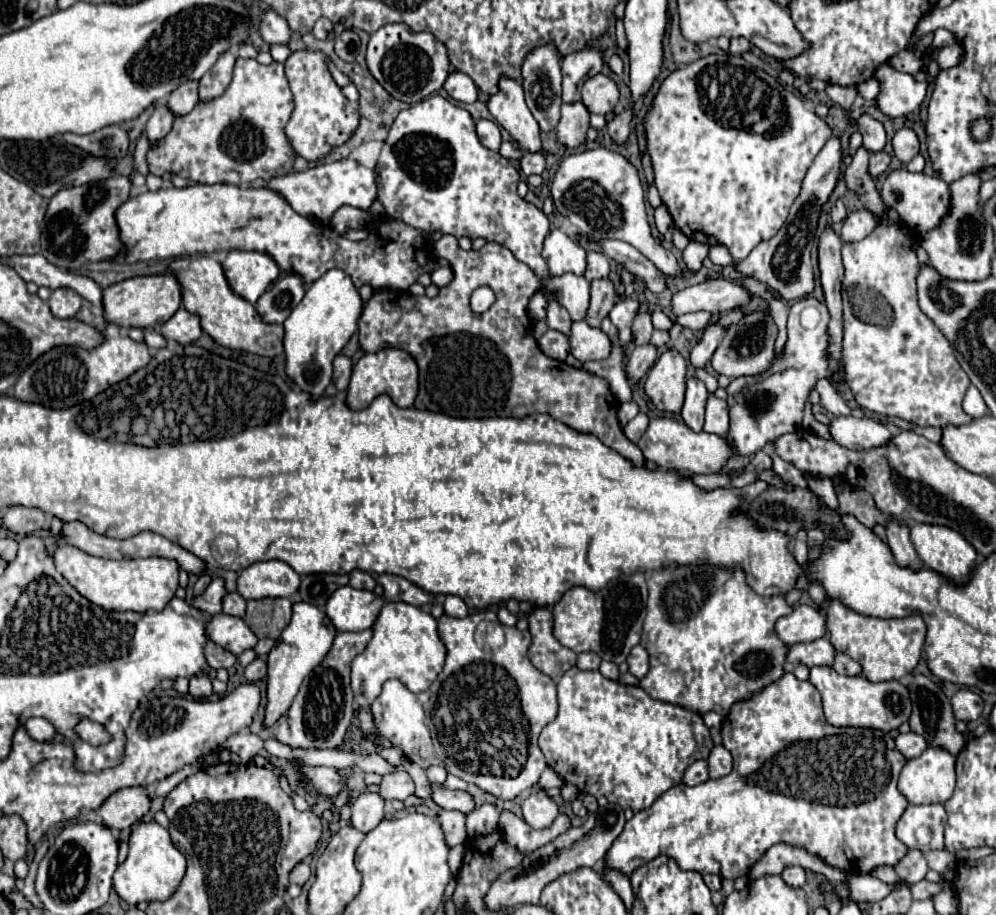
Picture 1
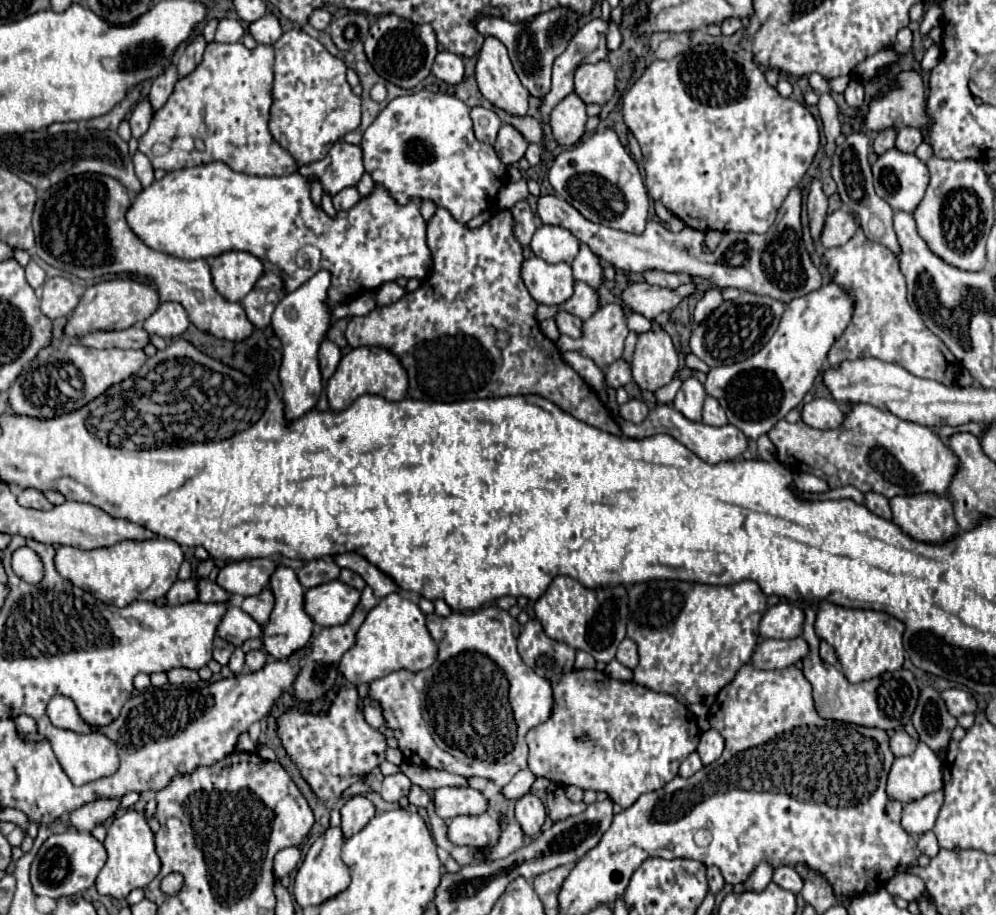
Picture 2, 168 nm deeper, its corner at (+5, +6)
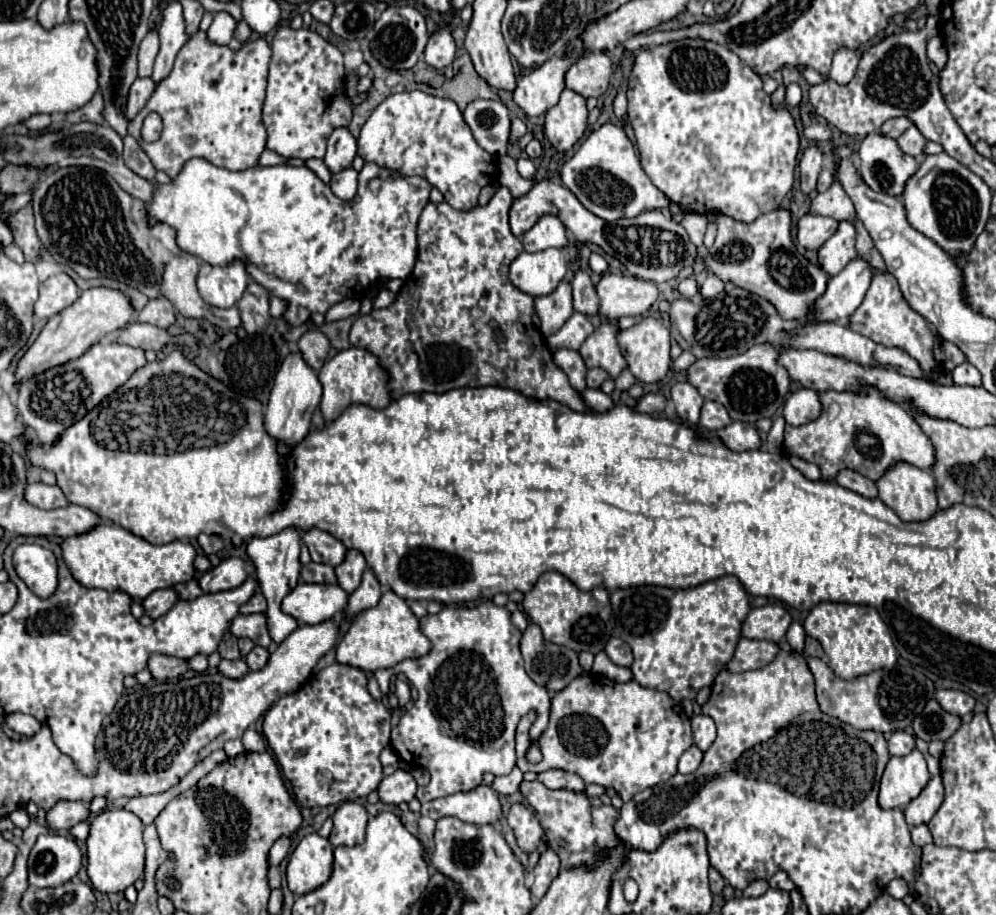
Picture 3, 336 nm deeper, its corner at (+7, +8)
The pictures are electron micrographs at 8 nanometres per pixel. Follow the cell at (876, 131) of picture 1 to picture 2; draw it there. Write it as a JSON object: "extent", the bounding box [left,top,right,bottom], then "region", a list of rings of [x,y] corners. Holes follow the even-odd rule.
{"extent":[844,78,864,110],"region":[[[852,78],[844,90],[844,100],[848,102],[848,106],[852,106],[854,110],[858,110],[858,106],[864,104],[864,88],[862,88],[862,80],[860,78]]]}

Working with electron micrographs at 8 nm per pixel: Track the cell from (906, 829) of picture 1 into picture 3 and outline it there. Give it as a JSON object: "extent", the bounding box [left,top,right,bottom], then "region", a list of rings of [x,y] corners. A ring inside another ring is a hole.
{"extent":[904,776,944,826],"region":[[[934,776],[928,786],[920,792],[918,798],[914,798],[906,808],[904,808],[904,816],[906,822],[910,826],[918,826],[918,824],[928,824],[930,818],[934,816],[934,812],[940,808],[942,798],[940,798],[940,790],[944,796],[944,786],[942,786],[942,778]]]}

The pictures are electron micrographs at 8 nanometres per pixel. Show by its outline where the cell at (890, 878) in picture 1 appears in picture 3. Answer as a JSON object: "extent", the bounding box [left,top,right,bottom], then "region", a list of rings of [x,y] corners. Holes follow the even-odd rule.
{"extent":[886,878,908,898],"region":[[[896,878],[896,880],[892,880],[888,886],[886,886],[886,892],[892,896],[892,898],[904,898],[906,894],[908,894],[908,884],[904,882],[904,880],[900,880],[900,878]]]}

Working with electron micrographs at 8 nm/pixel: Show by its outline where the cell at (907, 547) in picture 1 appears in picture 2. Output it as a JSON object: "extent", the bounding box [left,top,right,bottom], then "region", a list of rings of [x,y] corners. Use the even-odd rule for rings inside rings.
{"extent":[864,494,892,520],"region":[[[864,494],[864,504],[870,512],[886,518],[886,520],[892,520],[892,512],[890,512],[890,504],[888,504],[888,498],[884,498],[882,494]]]}

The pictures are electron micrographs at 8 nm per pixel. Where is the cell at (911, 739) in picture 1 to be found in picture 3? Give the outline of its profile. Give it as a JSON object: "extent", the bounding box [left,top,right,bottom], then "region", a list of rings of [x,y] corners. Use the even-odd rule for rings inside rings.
{"extent":[888,730,914,756],"region":[[[898,730],[890,736],[888,740],[888,750],[890,750],[890,756],[906,756],[914,750],[914,736],[910,736],[908,732],[904,730]]]}

